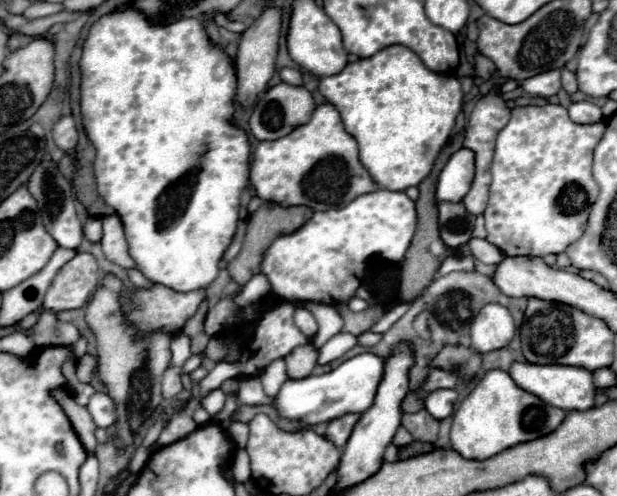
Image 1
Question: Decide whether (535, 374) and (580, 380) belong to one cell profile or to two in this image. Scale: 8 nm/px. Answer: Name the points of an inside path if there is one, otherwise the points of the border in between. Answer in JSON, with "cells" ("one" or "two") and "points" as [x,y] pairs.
{"cells":"one","points":[[547,389],[572,375]]}

